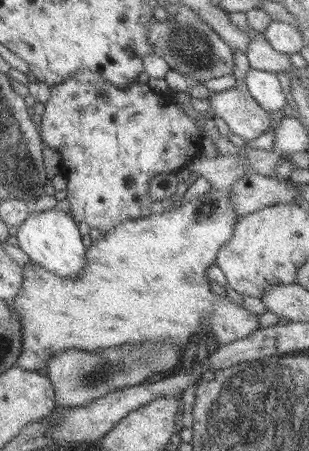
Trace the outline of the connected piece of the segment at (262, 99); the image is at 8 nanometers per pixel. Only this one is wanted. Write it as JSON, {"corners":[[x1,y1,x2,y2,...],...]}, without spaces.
{"corners":[[251,67,245,77,245,82,250,95,268,114,282,111,288,104,286,94,276,74]]}

